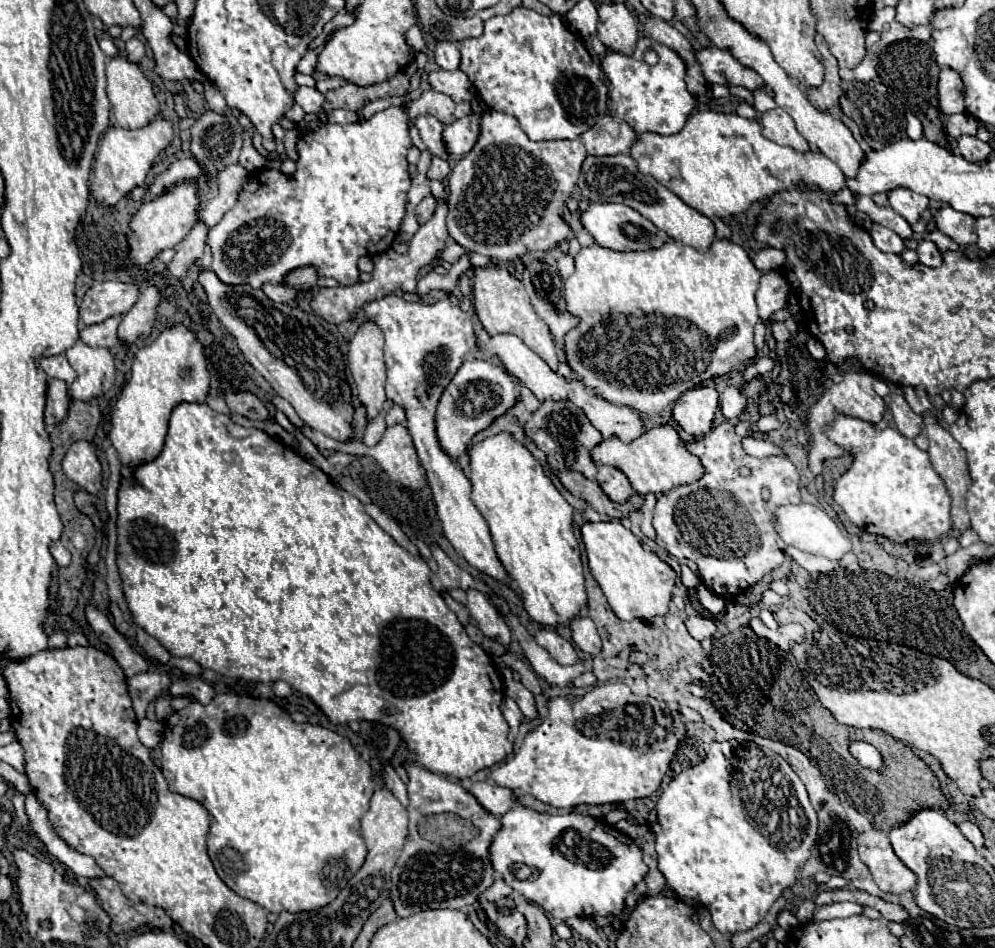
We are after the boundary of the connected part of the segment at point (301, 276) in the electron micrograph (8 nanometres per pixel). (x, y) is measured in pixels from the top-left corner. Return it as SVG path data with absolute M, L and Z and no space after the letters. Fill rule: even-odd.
M300 268L300 270L290 272L290 274L286 276L284 284L290 284L290 286L294 286L294 288L306 288L306 290L310 290L310 288L314 286L316 278L318 278L318 274L316 274L314 268Z

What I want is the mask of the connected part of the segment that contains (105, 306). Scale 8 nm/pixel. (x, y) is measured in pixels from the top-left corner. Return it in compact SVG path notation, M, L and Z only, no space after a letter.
M114 280L96 284L84 294L80 316L86 324L98 324L110 316L122 316L134 306L138 294L140 294L138 286L130 282L126 284Z

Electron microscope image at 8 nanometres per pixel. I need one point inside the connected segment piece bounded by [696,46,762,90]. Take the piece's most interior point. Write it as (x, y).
(719, 67)

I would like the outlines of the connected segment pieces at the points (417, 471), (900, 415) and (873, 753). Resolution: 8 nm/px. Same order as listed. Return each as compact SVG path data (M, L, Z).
M396 424L392 428L386 428L382 440L374 446L374 448L368 448L362 441L350 441L350 442L338 442L338 440L332 440L328 438L326 434L322 432L316 432L312 428L302 428L302 434L306 438L310 438L318 448L326 448L326 450L340 450L340 452L352 454L352 455L364 455L374 458L382 470L390 476L390 480L402 484L404 488L410 488L410 490L422 490L426 486L426 478L424 478L424 468L420 466L418 462L418 456L416 456L416 448L412 444L412 438L408 434L408 430L402 426L402 424Z
M900 388L892 394L890 412L892 412L892 416L894 416L894 424L896 424L898 432L904 434L906 438L916 438L916 436L922 432L922 428L924 428L922 416L914 414L914 412L910 410L910 406L908 406L908 402L904 400Z
M854 742L850 746L850 752L864 768L870 768L870 770L880 770L882 768L882 756L874 746L870 746L866 742Z

